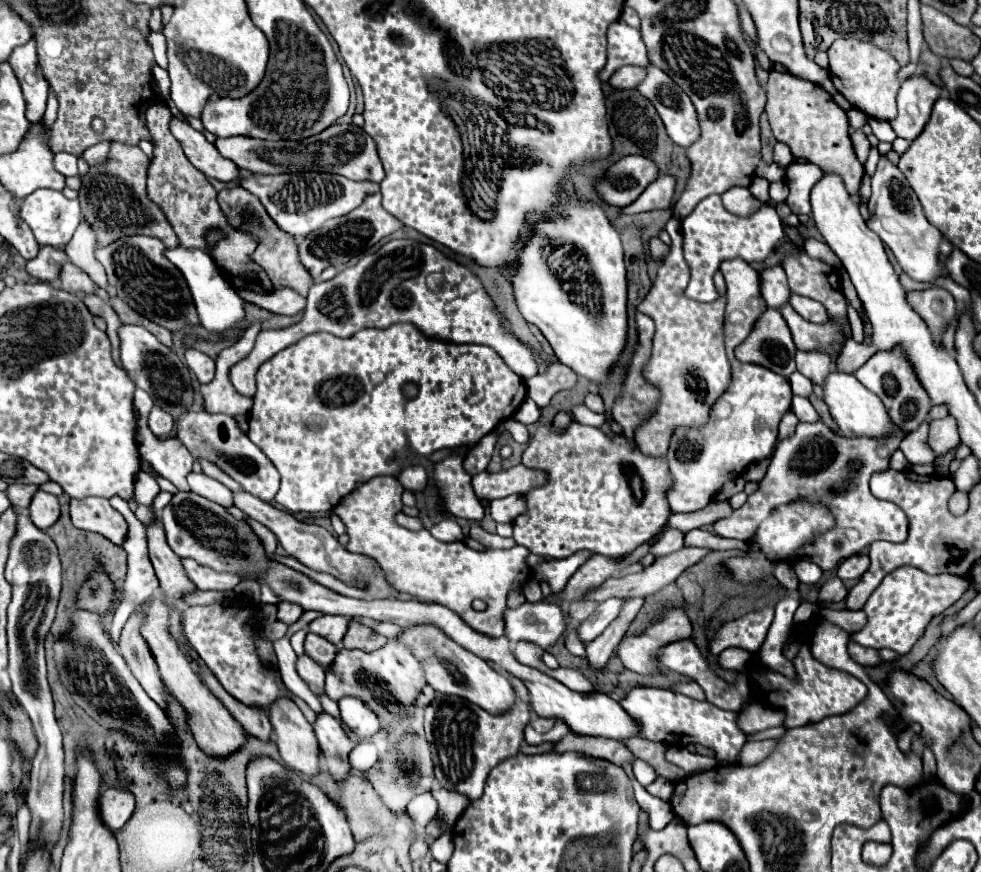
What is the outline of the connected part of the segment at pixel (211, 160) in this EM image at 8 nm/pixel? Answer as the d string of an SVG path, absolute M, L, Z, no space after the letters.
M172 118L170 130L176 136L176 140L182 144L184 154L188 156L192 166L196 166L204 176L216 178L220 182L238 182L238 180L242 180L240 178L240 168L236 164L232 164L232 160L222 158L216 152L216 146L210 144L204 138L204 134L196 132L190 124L186 124L178 118Z

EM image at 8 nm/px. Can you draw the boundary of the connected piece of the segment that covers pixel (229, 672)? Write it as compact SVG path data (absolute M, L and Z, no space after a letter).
M194 606L186 608L182 626L188 642L196 648L206 666L216 674L220 684L240 702L248 706L268 708L278 696L288 696L276 684L276 670L266 668L256 656L252 644L252 618L250 606L246 610L234 610L230 606Z

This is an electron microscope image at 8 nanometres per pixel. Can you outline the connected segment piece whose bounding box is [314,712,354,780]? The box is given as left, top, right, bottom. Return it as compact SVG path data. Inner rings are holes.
M326 712L316 714L314 732L316 732L320 748L322 748L324 756L326 756L328 772L336 780L344 780L350 774L348 752L354 748L352 740L346 736L346 732L342 730L340 722L334 716L326 714Z

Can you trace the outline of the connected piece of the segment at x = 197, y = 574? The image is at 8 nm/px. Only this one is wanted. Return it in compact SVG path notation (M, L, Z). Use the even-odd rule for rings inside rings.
M182 560L188 578L198 586L198 590L232 590L236 586L236 576L226 576L212 568L204 568L194 560Z

